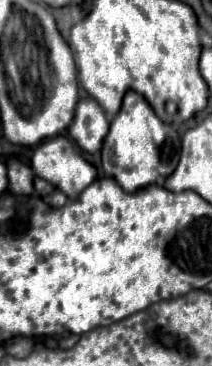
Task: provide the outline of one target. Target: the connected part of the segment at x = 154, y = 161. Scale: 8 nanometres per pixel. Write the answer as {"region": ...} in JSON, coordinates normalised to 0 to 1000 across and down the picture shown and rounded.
{"region":[[[608,246],[486,388],[476,443],[495,475],[533,481],[571,514],[590,514],[590,525],[637,525],[693,503],[759,503],[825,464],[844,421],[854,377],[835,355],[807,339],[769,333],[665,257]]]}

